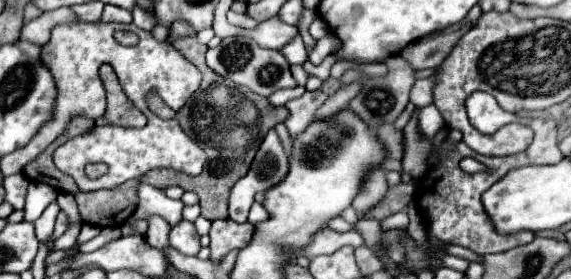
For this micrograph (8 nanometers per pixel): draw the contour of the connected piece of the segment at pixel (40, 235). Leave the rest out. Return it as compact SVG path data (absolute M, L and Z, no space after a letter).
M51 203L51 205L43 211L43 215L33 223L33 225L35 225L35 235L37 235L37 239L39 239L43 245L47 245L49 251L53 251L53 245L55 245L55 239L51 237L51 233L53 233L53 227L55 227L57 213L59 213L59 205L57 205L57 203Z

